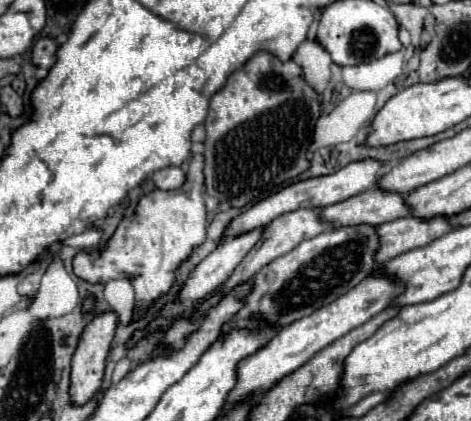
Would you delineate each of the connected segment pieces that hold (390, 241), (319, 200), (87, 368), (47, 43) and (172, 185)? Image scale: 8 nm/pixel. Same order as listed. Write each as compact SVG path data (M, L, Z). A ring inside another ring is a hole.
M407 216L395 222L381 224L379 236L383 238L383 246L379 248L379 254L375 256L375 260L383 264L407 250L431 244L433 240L441 238L449 230L451 230L451 224L447 216L433 216L429 220Z
M363 158L359 162L349 162L347 166L339 168L337 172L333 174L327 174L327 176L319 176L319 178L309 178L309 180L301 180L301 182L295 182L295 184L289 184L285 186L283 190L279 190L277 194L261 200L259 204L255 204L253 208L249 208L247 212L243 212L239 218L235 218L229 228L227 228L227 234L225 236L237 236L237 234L243 234L247 230L253 230L253 228L259 228L259 226L265 226L269 224L271 220L275 220L279 214L287 214L291 210L299 210L303 206L319 206L319 208L325 208L329 204L335 204L335 202L343 202L355 194L361 194L363 190L371 190L377 186L379 182L379 170L381 170L381 162L379 160L373 160L373 158Z
M101 312L93 316L93 320L85 326L77 350L73 354L73 364L71 364L71 400L75 404L85 404L101 386L103 370L105 370L105 358L109 354L113 336L117 328L117 314L115 312Z
M39 38L33 46L33 64L39 68L51 68L55 64L57 42L53 38Z
M169 166L169 168L157 170L153 174L153 182L159 190L177 190L185 184L185 172L181 168Z

